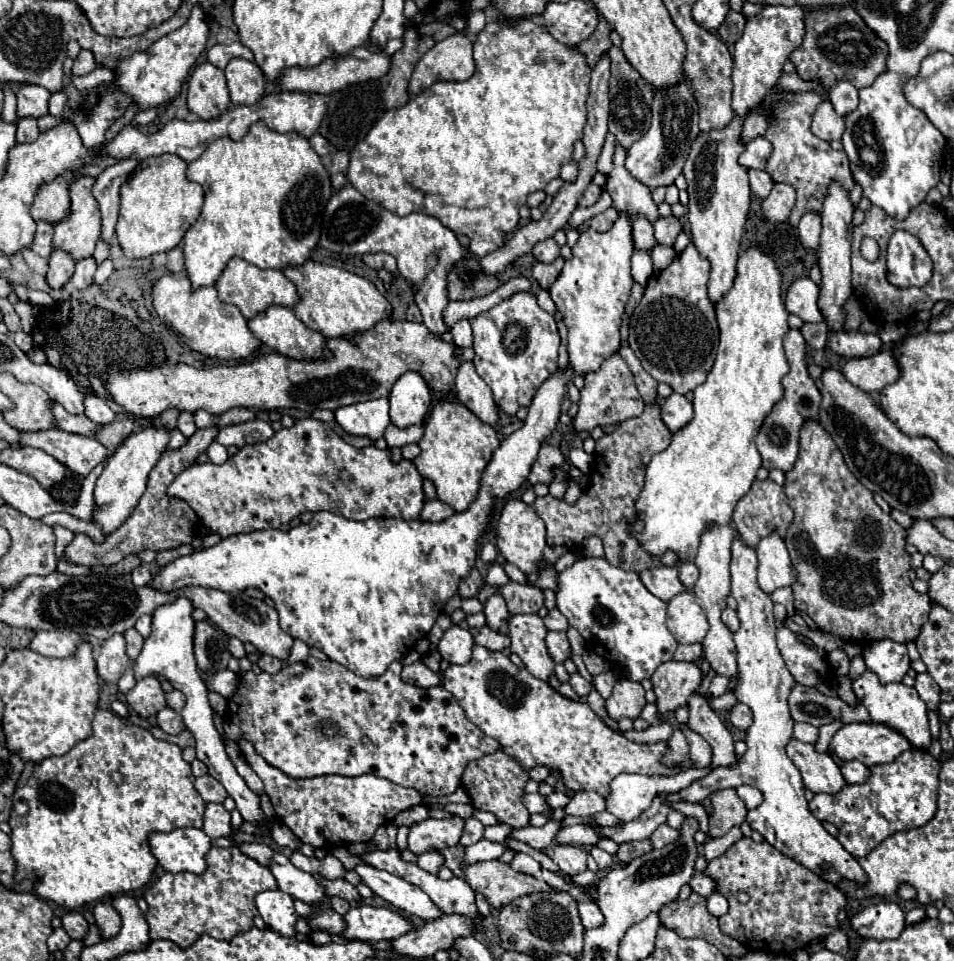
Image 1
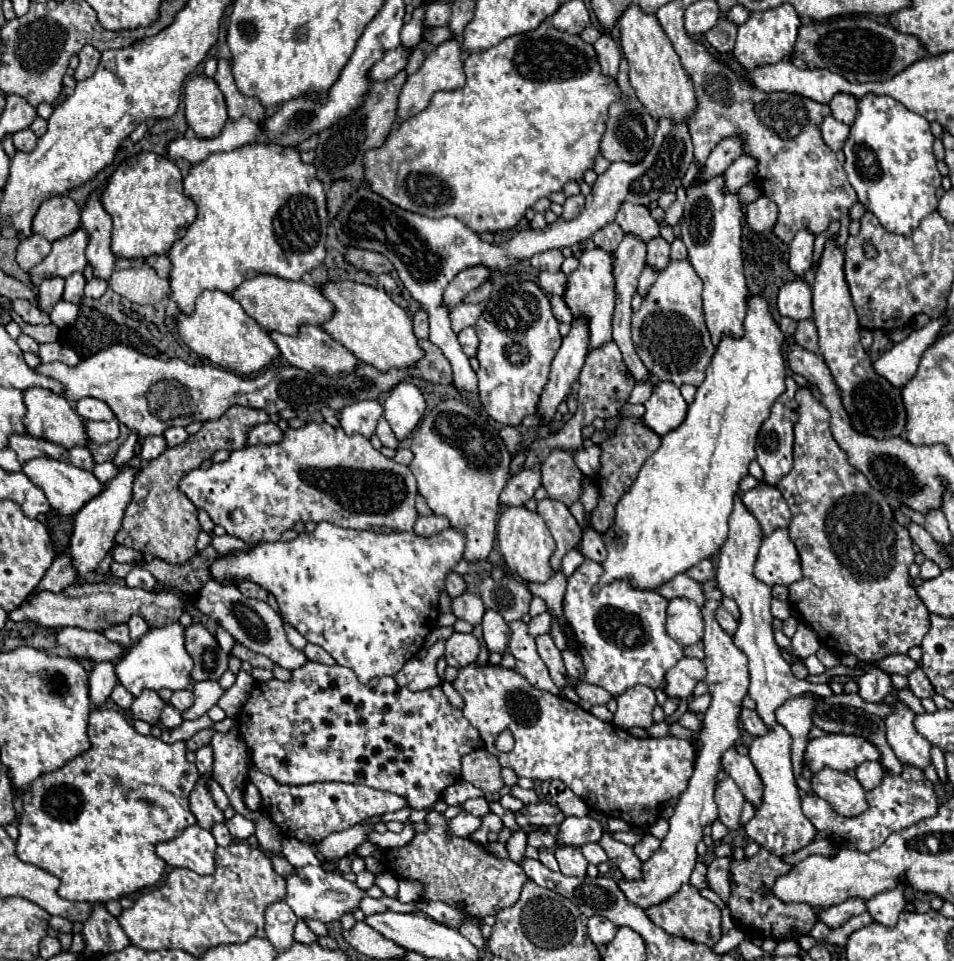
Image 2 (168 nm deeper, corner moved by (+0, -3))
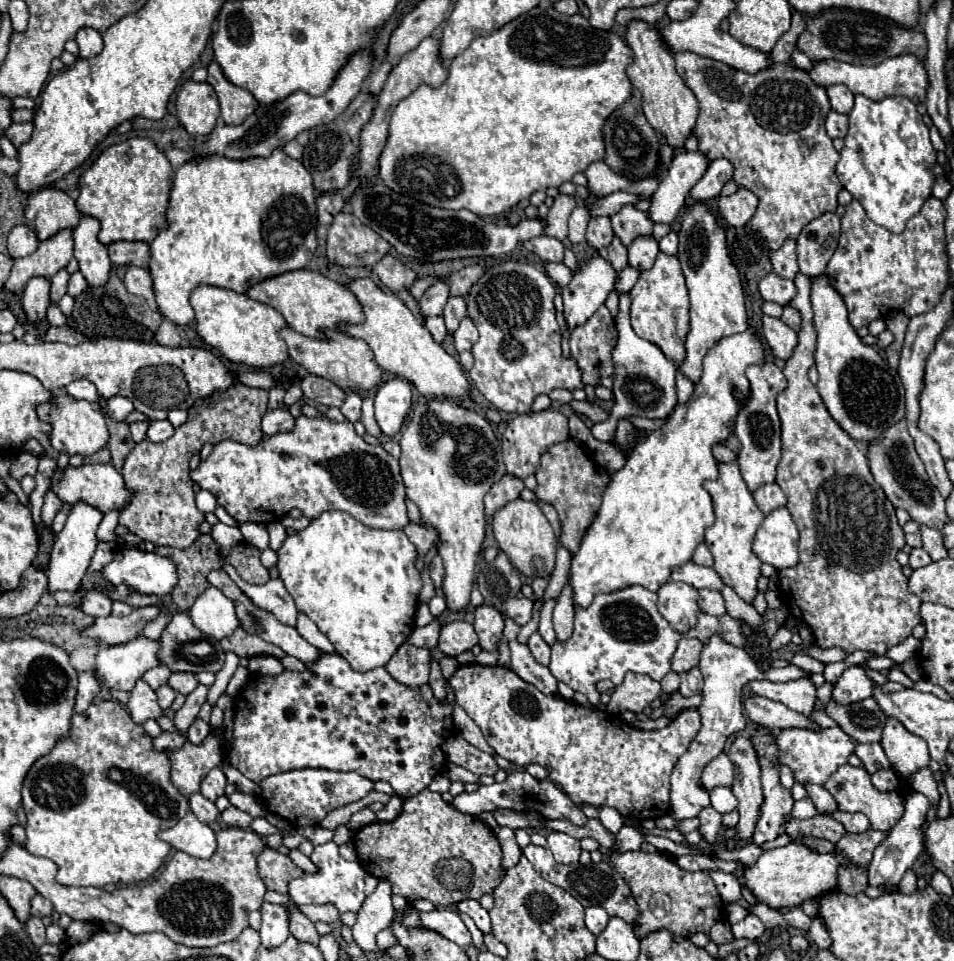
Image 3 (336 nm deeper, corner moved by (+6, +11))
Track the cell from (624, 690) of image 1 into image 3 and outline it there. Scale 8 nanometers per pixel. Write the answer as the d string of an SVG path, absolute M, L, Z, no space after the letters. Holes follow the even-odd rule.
M629 672L625 676L625 682L617 686L617 690L611 694L611 702L607 710L611 714L619 714L625 710L643 712L655 698L661 698L661 696L663 696L663 690L657 680L653 680L647 674Z

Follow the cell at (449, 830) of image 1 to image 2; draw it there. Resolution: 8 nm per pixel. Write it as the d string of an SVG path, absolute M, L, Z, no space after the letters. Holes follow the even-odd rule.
M459 812L453 820L449 820L447 824L447 834L453 838L453 836L459 836L459 838L467 838L469 834L473 834L477 828L479 828L479 822L481 818L473 816L473 814L467 814L467 812Z

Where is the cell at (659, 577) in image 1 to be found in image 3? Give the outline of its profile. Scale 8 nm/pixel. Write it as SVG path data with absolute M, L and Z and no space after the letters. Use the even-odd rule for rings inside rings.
M687 562L679 568L673 570L671 574L671 580L677 580L677 582L685 582L693 588L709 588L709 590L723 590L723 580L721 576L713 570L713 568L707 568L707 566L699 566L699 564L693 564L693 562Z

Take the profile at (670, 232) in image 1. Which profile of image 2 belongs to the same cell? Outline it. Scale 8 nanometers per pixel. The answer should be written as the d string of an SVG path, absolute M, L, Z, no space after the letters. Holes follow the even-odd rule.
M661 236L647 242L647 264L651 264L657 270L663 270L669 264L669 250L671 244L663 240Z

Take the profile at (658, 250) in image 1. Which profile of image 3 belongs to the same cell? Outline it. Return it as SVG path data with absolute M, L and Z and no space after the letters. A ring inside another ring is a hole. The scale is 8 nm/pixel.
M623 268L621 272L619 272L619 278L617 278L617 282L615 282L615 292L617 294L623 294L623 292L629 292L633 286L635 286L635 282L637 282L637 278L639 278L639 272L635 270L635 268Z

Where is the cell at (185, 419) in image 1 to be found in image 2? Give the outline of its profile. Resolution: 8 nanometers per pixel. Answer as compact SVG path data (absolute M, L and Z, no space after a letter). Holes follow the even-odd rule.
M175 426L175 428L169 428L169 430L165 430L165 440L167 440L167 446L177 446L177 444L183 444L187 438L189 438L189 434L187 434L187 430L183 428L183 426Z

